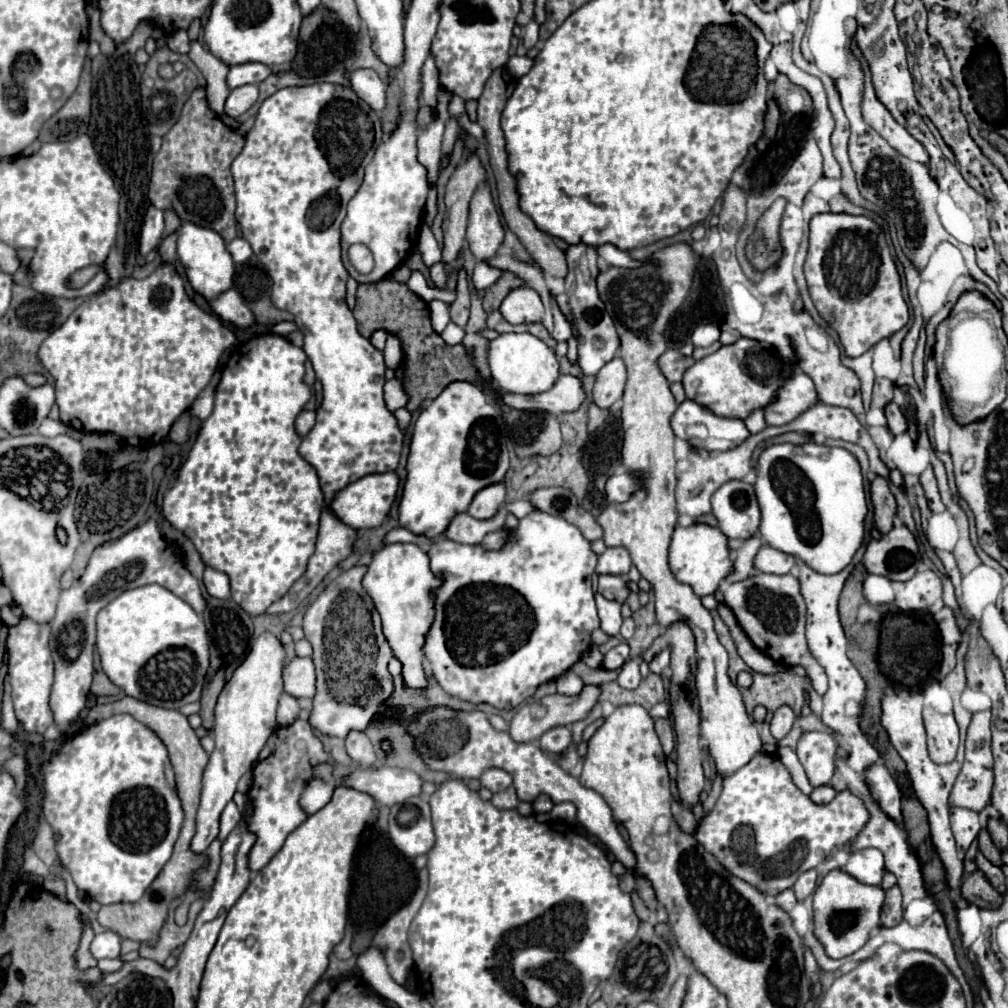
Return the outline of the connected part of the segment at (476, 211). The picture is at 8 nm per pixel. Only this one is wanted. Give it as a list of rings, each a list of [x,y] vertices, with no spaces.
[[[480,184],[472,196],[466,240],[476,260],[492,260],[504,242],[504,226],[488,184]]]

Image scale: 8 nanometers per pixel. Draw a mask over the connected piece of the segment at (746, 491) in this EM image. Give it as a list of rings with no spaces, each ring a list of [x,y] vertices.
[[[730,480],[724,486],[720,486],[712,494],[712,512],[718,518],[718,528],[728,536],[728,538],[738,538],[738,540],[748,540],[758,532],[760,526],[760,508],[758,500],[754,494],[754,488],[746,482],[740,480]]]

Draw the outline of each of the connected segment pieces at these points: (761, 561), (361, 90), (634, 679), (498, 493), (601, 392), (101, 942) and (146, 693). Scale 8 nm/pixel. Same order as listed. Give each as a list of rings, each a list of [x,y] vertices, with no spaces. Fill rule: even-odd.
[[[762,546],[756,560],[756,568],[760,572],[770,572],[770,574],[790,574],[792,566],[796,564],[796,558],[790,554],[784,554],[772,546]]]
[[[354,70],[348,74],[350,88],[376,112],[382,112],[386,106],[386,84],[378,78],[374,70]]]
[[[628,660],[624,666],[622,666],[622,672],[618,674],[618,684],[622,688],[628,688],[628,690],[634,690],[638,688],[640,684],[640,662],[638,660]]]
[[[500,482],[500,484],[488,484],[488,488],[482,488],[480,492],[476,492],[472,504],[468,506],[468,514],[474,516],[474,518],[478,518],[478,520],[490,518],[504,504],[504,498],[506,498],[504,482]]]
[[[614,356],[604,368],[600,368],[594,384],[594,404],[600,408],[610,408],[618,398],[622,398],[626,386],[626,366],[620,356]]]
[[[104,930],[100,934],[94,936],[92,944],[90,944],[90,952],[96,960],[100,958],[116,958],[120,954],[120,936],[112,930]]]
[[[160,584],[122,592],[98,614],[96,648],[106,676],[128,696],[180,710],[200,700],[210,664],[208,634],[200,614]]]

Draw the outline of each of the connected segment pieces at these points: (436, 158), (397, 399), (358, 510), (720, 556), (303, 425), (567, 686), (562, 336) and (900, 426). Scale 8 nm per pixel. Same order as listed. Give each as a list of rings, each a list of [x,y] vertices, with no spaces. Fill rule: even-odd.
[[[440,88],[434,120],[428,124],[428,128],[424,132],[418,134],[418,160],[428,170],[430,186],[436,186],[436,180],[440,174],[440,158],[442,158],[440,144],[442,144],[442,136],[444,136],[444,124],[450,118],[450,112],[448,112],[450,100],[452,100],[452,94],[446,88]]]
[[[398,378],[388,380],[384,386],[384,400],[386,400],[386,408],[390,412],[396,412],[398,408],[406,408],[408,392],[404,392],[404,382]]]
[[[386,472],[386,474],[368,474],[346,488],[342,488],[336,498],[332,500],[332,510],[334,514],[348,526],[360,530],[360,528],[378,528],[382,522],[388,518],[388,512],[396,500],[398,494],[398,476],[396,472]]]
[[[690,524],[690,526],[676,526],[670,542],[670,570],[676,576],[676,580],[688,584],[696,596],[708,596],[714,594],[720,586],[720,582],[734,572],[732,556],[728,538],[708,524]]]
[[[310,410],[300,412],[298,418],[296,418],[296,432],[298,432],[300,436],[306,436],[306,434],[312,430],[314,422],[316,422],[316,412],[310,412]]]
[[[571,671],[565,672],[555,681],[557,692],[568,696],[577,696],[582,691],[584,683]],[[569,674],[569,675],[565,675]]]
[[[552,296],[552,312],[554,312],[554,330],[552,330],[552,336],[554,336],[558,342],[568,340],[568,338],[572,336],[572,326],[570,326],[570,322],[566,320],[566,316],[560,312],[554,296]]]
[[[890,402],[884,410],[886,410],[886,418],[888,418],[888,426],[890,426],[892,434],[904,434],[908,426],[906,426],[906,418],[900,412],[900,408],[894,402]]]

